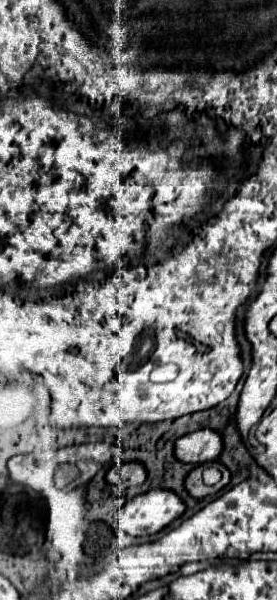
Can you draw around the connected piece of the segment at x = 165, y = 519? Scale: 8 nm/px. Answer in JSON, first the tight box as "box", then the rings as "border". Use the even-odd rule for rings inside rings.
{"box":[119,489,185,537],"border":[[[151,489],[129,499],[119,511],[119,527],[133,537],[153,535],[173,523],[185,511],[185,503],[171,489]]]}

